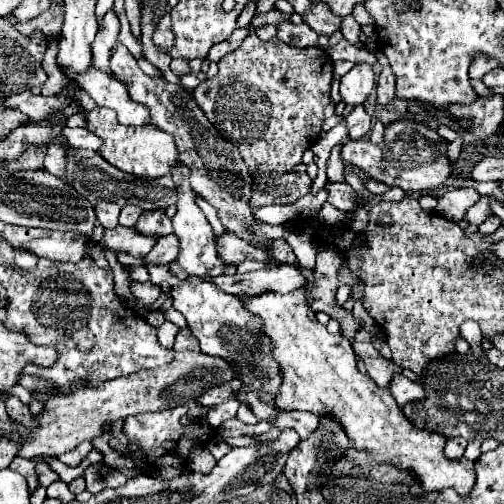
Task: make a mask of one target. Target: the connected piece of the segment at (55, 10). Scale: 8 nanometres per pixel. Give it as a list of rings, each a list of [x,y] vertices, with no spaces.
[[[50,5],[42,15],[34,17],[30,21],[16,21],[14,27],[16,27],[16,31],[20,31],[26,37],[40,31],[48,39],[48,43],[52,43],[60,35],[62,17],[64,17],[64,9],[56,7],[56,5]]]

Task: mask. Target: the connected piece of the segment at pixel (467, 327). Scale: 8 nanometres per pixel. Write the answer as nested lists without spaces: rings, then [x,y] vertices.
[[[466,321],[460,325],[460,337],[466,339],[470,343],[470,347],[474,349],[474,353],[480,353],[480,343],[482,343],[482,331],[480,325],[476,321]]]

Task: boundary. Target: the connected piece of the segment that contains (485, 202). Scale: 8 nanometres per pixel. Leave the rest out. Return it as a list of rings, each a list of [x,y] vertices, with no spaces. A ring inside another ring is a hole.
[[[482,195],[480,197],[480,203],[476,203],[474,207],[470,207],[468,209],[468,223],[474,223],[474,225],[480,225],[480,223],[484,223],[486,219],[488,219],[488,216],[492,214],[491,207],[489,204],[489,200]]]

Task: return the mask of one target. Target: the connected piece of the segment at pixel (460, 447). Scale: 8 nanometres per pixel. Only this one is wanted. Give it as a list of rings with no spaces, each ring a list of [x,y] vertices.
[[[448,439],[446,447],[444,447],[444,455],[448,455],[448,459],[460,459],[464,455],[464,449],[466,449],[468,441],[466,439]]]

